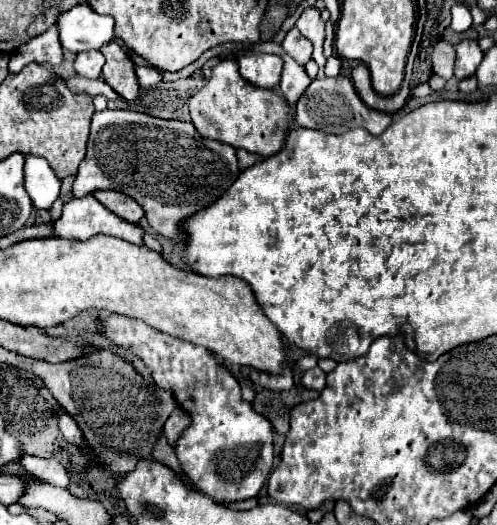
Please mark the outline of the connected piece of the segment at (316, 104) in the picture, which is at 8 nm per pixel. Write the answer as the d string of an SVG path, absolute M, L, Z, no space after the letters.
M339 75L335 79L331 77L323 77L323 79L315 79L305 95L297 101L297 107L295 107L295 113L297 113L297 123L301 127L307 127L307 129L315 129L315 131L323 131L323 133L333 133L333 135L339 135L339 133L345 133L349 129L355 129L355 127L363 127L367 129L369 133L373 135L379 135L383 133L389 125L391 125L391 115L389 113L383 113L383 111L375 111L371 107L367 107L361 97L357 95L351 79Z

